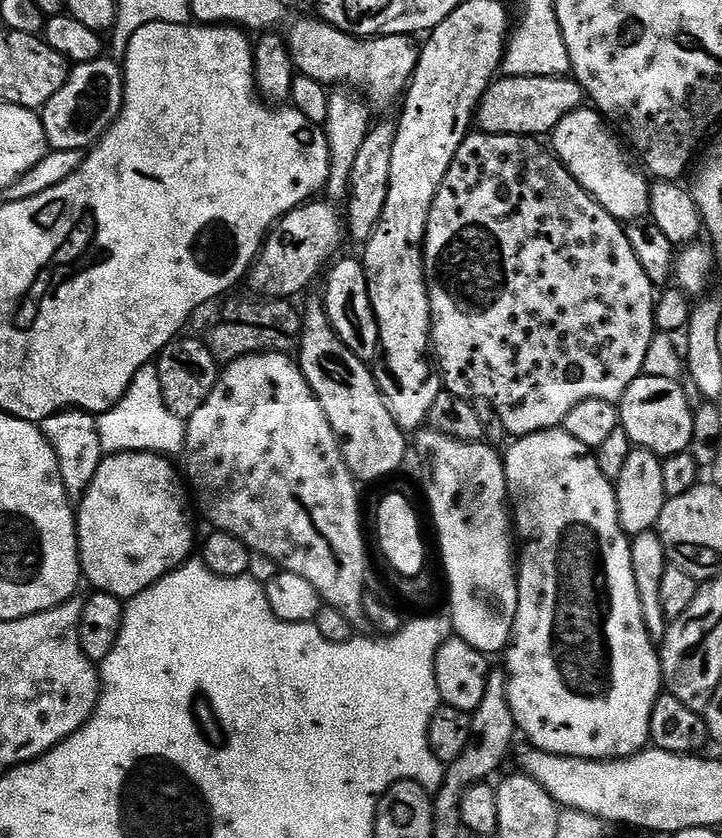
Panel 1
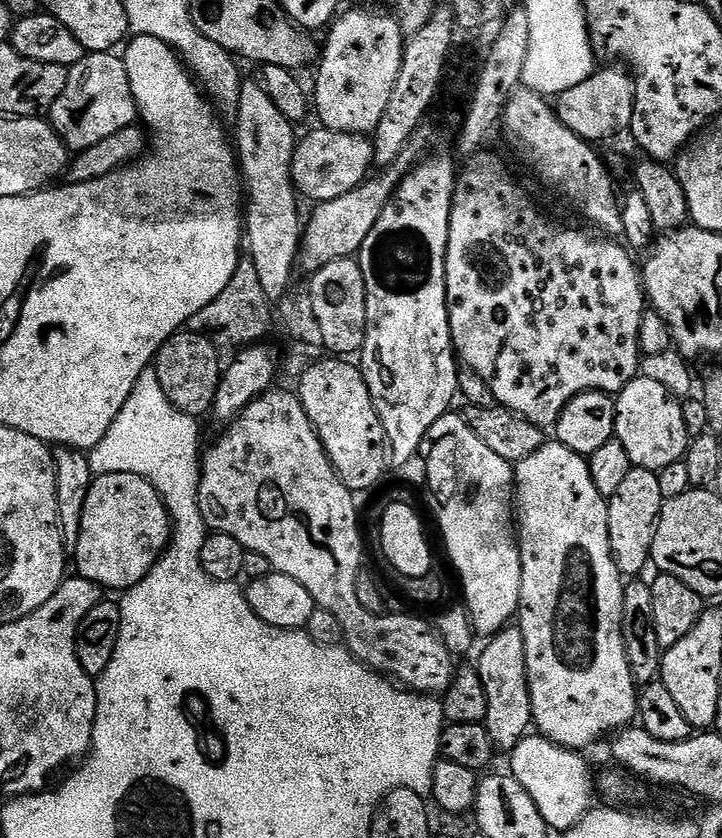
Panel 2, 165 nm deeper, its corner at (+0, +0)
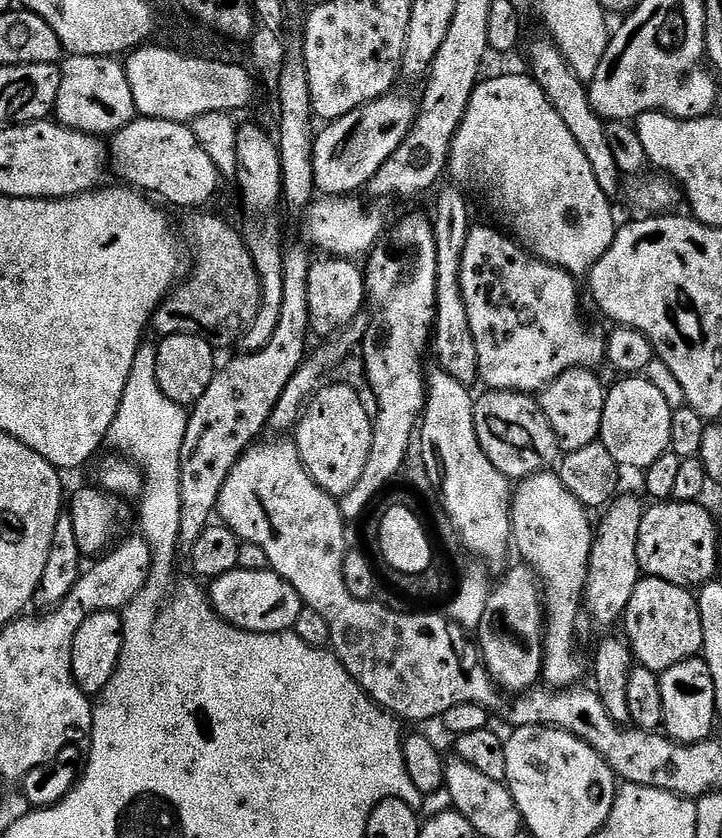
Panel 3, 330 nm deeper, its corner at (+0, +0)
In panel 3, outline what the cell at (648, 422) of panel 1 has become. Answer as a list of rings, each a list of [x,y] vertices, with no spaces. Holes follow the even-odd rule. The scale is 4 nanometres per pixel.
[[[640,374],[620,378],[616,385],[607,389],[608,397],[602,412],[602,430],[599,443],[614,454],[621,469],[646,470],[658,462],[672,447],[672,413],[670,402],[648,379]]]

